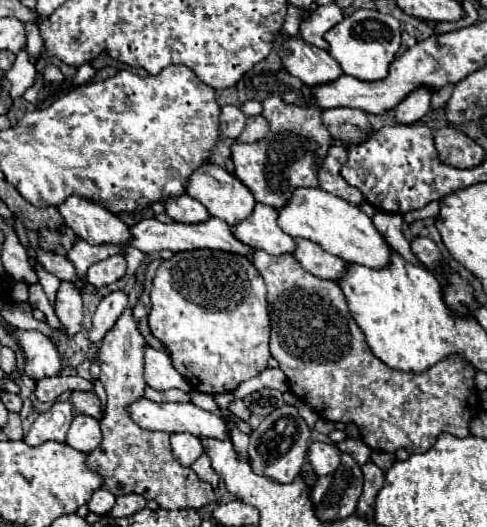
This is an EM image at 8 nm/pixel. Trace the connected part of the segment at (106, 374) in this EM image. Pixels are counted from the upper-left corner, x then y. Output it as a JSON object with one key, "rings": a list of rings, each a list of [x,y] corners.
{"rings":[[[147,255],[147,259],[141,263],[141,267],[137,271],[137,283],[129,291],[127,309],[117,319],[115,327],[103,337],[103,347],[99,349],[99,359],[101,359],[99,381],[103,383],[103,387],[107,391],[107,409],[105,409],[105,417],[101,419],[103,441],[95,451],[89,453],[87,465],[89,465],[89,469],[103,473],[103,477],[105,477],[103,487],[107,491],[115,493],[117,497],[137,493],[137,495],[143,495],[145,499],[157,501],[163,509],[195,509],[195,511],[199,511],[211,503],[219,503],[217,489],[213,489],[211,483],[201,481],[191,467],[183,467],[173,457],[171,445],[169,445],[169,433],[141,429],[127,413],[129,405],[133,405],[145,397],[145,387],[147,387],[145,379],[143,379],[145,339],[137,329],[137,321],[131,315],[131,307],[137,305],[137,297],[141,293],[143,271],[149,261],[151,259]]]}

